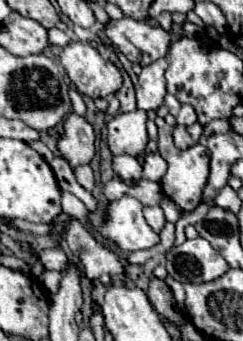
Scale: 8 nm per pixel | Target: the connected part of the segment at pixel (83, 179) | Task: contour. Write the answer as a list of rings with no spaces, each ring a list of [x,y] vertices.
[[[81,165],[73,169],[76,180],[87,191],[92,191],[95,186],[94,173],[89,165]]]

